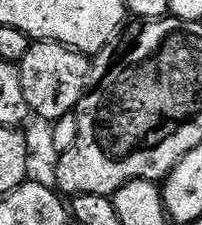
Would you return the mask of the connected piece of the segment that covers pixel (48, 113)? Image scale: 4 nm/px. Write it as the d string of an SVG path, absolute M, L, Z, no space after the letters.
M49 39L29 42L18 66L22 77L22 94L26 96L28 110L33 116L37 115L45 121L57 119L73 110L88 85L89 56L64 43L55 43Z

